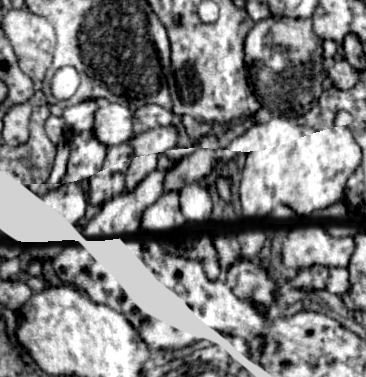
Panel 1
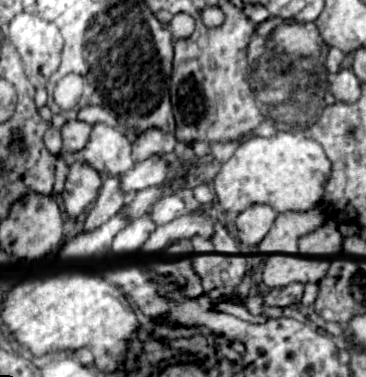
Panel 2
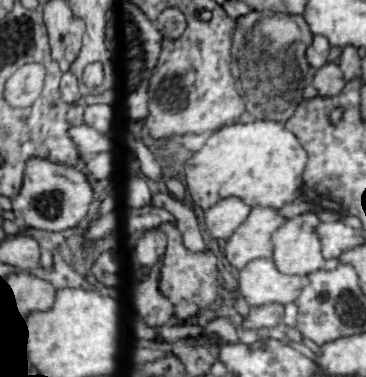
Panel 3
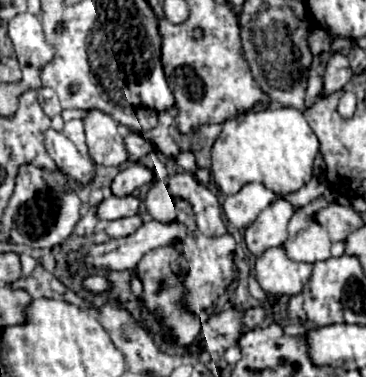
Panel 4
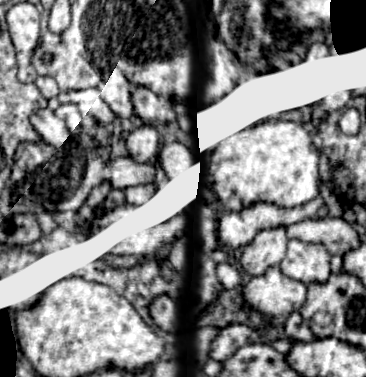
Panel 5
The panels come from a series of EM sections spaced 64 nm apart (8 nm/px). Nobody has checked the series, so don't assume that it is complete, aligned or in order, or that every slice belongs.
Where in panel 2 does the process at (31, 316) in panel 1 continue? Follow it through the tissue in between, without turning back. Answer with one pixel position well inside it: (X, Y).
(60, 305)

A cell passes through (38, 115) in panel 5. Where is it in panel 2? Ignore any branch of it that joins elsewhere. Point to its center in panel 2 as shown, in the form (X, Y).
(83, 184)

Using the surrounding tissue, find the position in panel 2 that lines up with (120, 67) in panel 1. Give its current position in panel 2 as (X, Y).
(124, 77)

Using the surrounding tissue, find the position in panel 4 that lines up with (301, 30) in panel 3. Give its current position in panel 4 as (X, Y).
(308, 16)

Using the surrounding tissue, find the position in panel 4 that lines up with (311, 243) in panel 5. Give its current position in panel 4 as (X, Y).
(311, 227)

